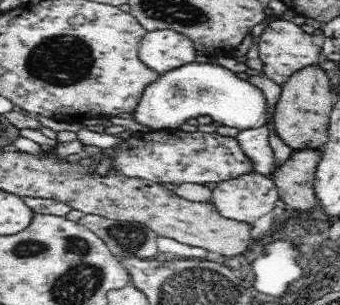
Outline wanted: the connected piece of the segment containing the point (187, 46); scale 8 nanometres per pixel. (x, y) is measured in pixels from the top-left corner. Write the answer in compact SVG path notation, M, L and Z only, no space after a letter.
M170 29L147 33L140 43L140 59L159 75L195 61L197 49L186 35Z

